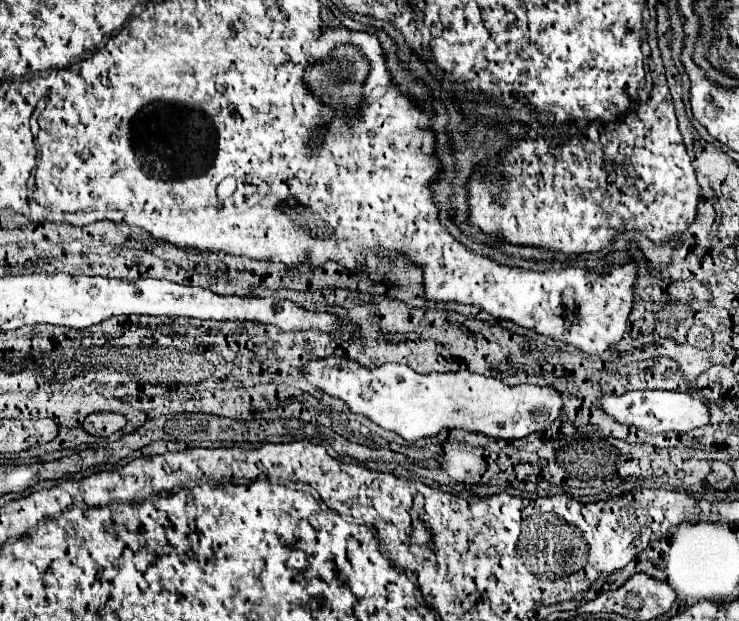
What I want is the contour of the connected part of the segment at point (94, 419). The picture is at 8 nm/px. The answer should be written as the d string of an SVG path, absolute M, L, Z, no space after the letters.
M98 412L87 415L87 419L83 421L83 429L91 435L101 435L107 437L111 433L115 433L117 429L121 429L125 425L125 417L119 413Z

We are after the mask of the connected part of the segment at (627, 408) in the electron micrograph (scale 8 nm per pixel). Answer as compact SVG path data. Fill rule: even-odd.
M629 391L625 395L603 395L595 405L621 425L633 425L645 433L685 433L703 427L709 421L709 411L703 399L685 391Z

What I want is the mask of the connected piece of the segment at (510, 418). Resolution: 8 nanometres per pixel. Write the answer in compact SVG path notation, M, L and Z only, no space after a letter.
M329 355L303 363L301 373L313 387L345 401L353 413L371 419L387 431L395 431L407 443L435 437L445 427L477 431L497 439L523 439L535 431L545 431L561 409L561 397L553 387L507 387L495 377L469 371L421 375L407 365L391 363L365 369L353 359Z

